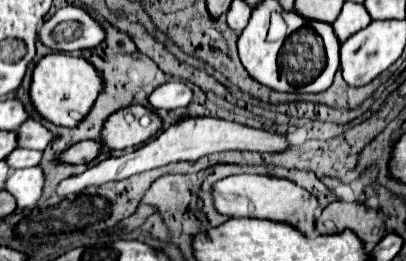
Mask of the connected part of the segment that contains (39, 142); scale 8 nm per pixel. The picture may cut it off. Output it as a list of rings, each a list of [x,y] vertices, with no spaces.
[[[25,120],[19,130],[17,130],[17,144],[19,148],[29,148],[29,150],[43,150],[51,142],[51,132],[43,128],[35,120]]]

